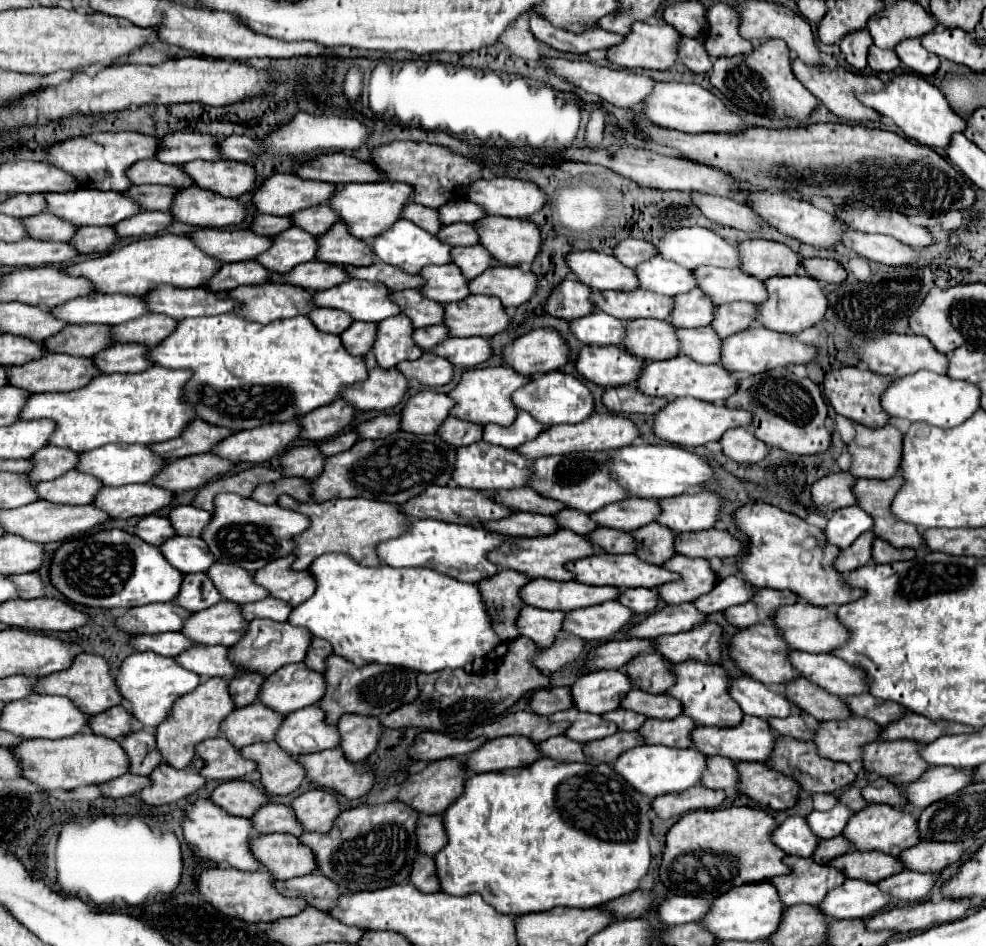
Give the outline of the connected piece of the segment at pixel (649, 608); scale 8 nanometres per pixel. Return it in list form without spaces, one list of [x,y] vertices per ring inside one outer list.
[[[623,590],[619,602],[635,610],[637,614],[651,614],[661,606],[661,598],[655,590]]]

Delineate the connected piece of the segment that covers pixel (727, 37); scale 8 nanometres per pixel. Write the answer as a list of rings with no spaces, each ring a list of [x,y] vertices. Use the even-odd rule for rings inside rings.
[[[715,4],[705,14],[709,24],[705,50],[711,58],[747,54],[753,50],[751,42],[741,38],[737,32],[737,26],[739,26],[737,10],[729,8],[727,4]]]

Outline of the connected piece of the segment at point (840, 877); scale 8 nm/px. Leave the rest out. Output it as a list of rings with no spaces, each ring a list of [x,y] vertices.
[[[785,856],[785,864],[793,872],[769,880],[779,890],[781,902],[785,906],[795,906],[795,904],[819,906],[829,890],[841,886],[841,882],[847,880],[845,874],[841,874],[841,870],[813,862],[813,858]]]

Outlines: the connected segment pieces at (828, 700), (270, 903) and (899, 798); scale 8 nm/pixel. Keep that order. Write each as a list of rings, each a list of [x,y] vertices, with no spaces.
[[[797,678],[785,686],[785,698],[793,702],[803,712],[811,714],[819,722],[825,720],[847,720],[853,716],[853,712],[847,708],[843,698],[837,698],[835,694],[829,694],[827,690],[821,690],[821,686],[813,686],[813,682],[805,678]]]
[[[211,868],[201,872],[199,876],[199,892],[203,898],[213,904],[217,910],[221,910],[227,916],[241,918],[245,922],[263,922],[273,924],[279,918],[297,916],[301,910],[307,908],[307,902],[301,898],[287,898],[279,894],[279,890],[273,886],[273,878],[269,872],[243,872],[233,868]]]
[[[873,778],[869,786],[863,788],[863,798],[873,804],[889,804],[895,808],[905,806],[905,794],[901,794],[901,786],[891,784],[887,778]]]

